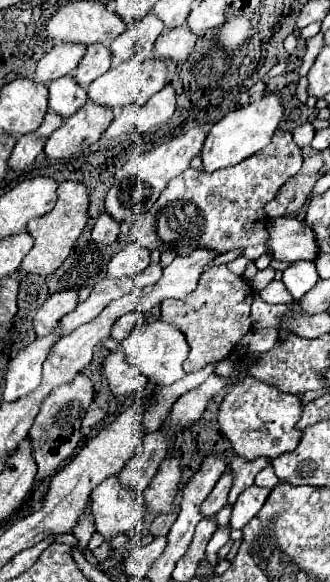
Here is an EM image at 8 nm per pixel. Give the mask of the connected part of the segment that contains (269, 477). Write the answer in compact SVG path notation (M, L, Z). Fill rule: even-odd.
M270 465L256 475L256 485L260 485L260 487L274 487L276 483L278 483L278 479L276 479L276 473Z

